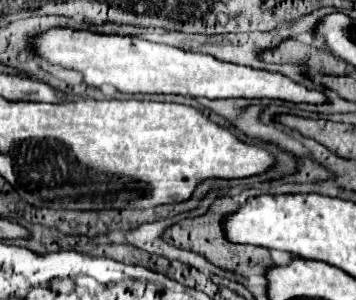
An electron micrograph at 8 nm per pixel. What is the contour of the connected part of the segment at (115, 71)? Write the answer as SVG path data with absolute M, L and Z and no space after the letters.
M54 28L48 30L44 36L38 36L36 42L36 54L44 58L50 64L60 64L62 68L74 68L84 74L84 82L88 86L100 88L102 84L110 84L126 94L180 94L180 96L192 96L192 98L258 98L258 100L284 100L294 104L324 104L326 96L320 90L310 90L304 84L298 84L290 80L288 76L268 72L268 70L256 70L250 66L238 66L230 62L222 62L208 54L196 54L196 52L184 52L174 46L166 44L154 44L136 36L108 36L108 34L96 34L90 30L70 30L70 28Z

